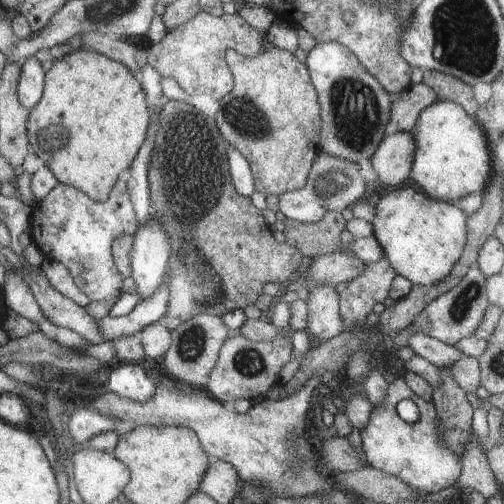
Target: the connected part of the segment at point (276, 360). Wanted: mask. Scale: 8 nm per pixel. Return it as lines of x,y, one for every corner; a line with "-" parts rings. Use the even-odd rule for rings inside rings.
281,330
281,334
270,342
251,340
239,332
228,337
221,346
216,366
210,372
205,392
228,406
240,398
254,403
266,398
268,389
278,383
282,367
293,359
290,339
286,339
283,332

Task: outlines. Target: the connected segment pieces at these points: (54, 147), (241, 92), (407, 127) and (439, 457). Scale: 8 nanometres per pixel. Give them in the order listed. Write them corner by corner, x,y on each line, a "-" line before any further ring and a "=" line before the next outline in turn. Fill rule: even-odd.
82,48
73,50
64,55
62,60
55,60
45,73
41,99
30,108
27,116
30,150
44,160
58,183
81,190
96,202
104,202
118,182
118,172
132,162
134,154
146,140
146,128
150,120
146,101
142,86
123,63
106,58
96,51
89,52
=
268,46
255,57
248,57
238,51
226,54
230,69
234,72
234,88
220,99
220,110
216,114
216,124
220,134
230,146
234,146
250,163
255,190
268,196
303,189
307,185
315,158
318,157
316,142
320,140
320,104
316,89
310,82
306,66
300,64
294,53
286,49
=
414,83
397,94
396,102
391,104
390,116
396,130
411,132
419,119
419,112
436,101
434,91
424,83
=
402,376
397,377
397,380
389,384
381,406
373,408
370,421
361,432
361,448
366,460
375,469
393,474
424,493
448,488
460,478
461,461
440,442
438,431
435,429
436,421
439,421
435,403
416,395
-
404,398
413,400
419,407
419,419
415,423
406,423
396,413
396,404

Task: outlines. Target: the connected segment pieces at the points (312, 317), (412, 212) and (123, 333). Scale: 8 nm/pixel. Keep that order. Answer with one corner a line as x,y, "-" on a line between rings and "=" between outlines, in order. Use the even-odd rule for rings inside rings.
320,285
316,289
309,288
310,298
306,301
309,307
308,323
306,331
314,338
321,341
329,341
343,332
343,320
339,309
339,294
335,287
=
396,188
390,194
386,194
374,207
375,215
371,222
373,236
380,243
385,257
404,278
408,278
413,285
432,286
442,282
452,272
454,265
462,256
467,241
468,214
454,204
433,199
412,188
=
165,276
158,290
142,299
127,315
112,317
110,314
97,320
103,340
113,341
120,337
137,337
146,325
164,321
169,307
169,280

